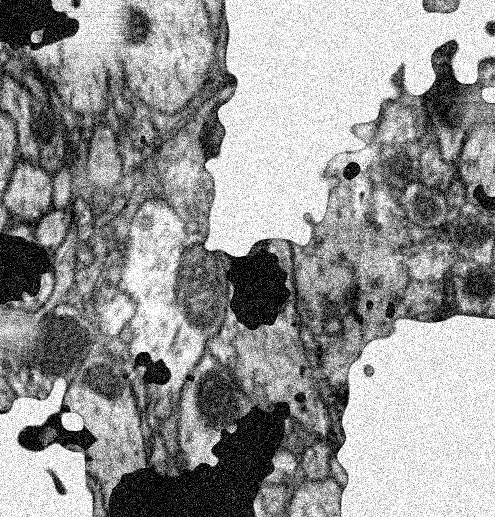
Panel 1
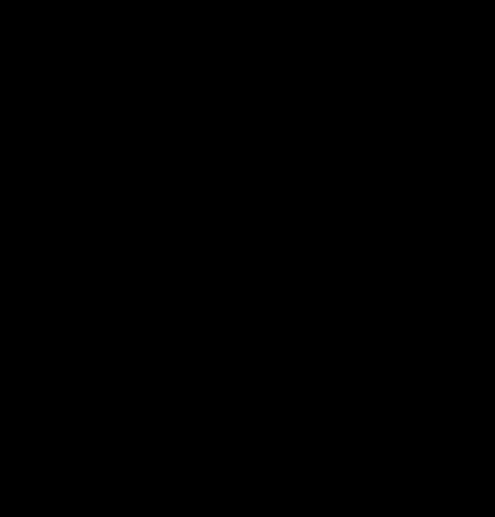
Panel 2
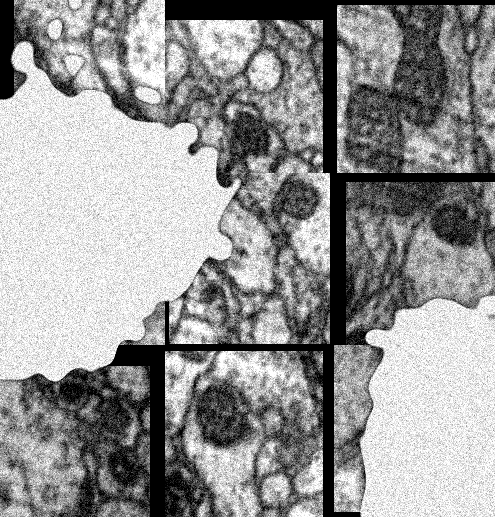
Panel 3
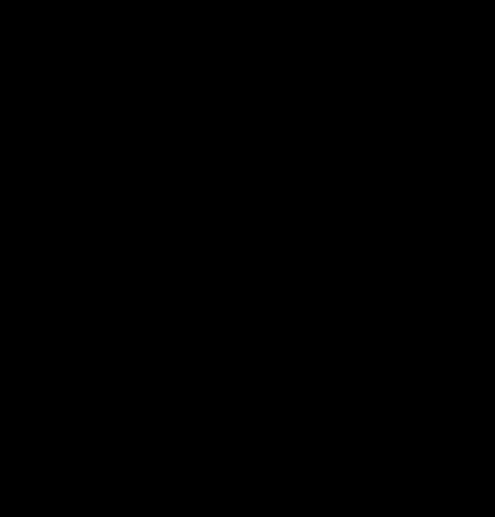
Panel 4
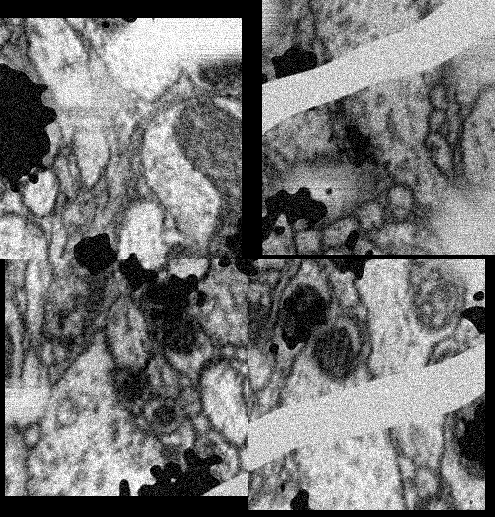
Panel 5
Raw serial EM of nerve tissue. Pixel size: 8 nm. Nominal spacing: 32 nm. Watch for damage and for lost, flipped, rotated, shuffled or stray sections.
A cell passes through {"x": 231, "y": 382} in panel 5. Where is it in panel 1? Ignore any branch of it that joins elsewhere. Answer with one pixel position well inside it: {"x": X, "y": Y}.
{"x": 482, "y": 166}

